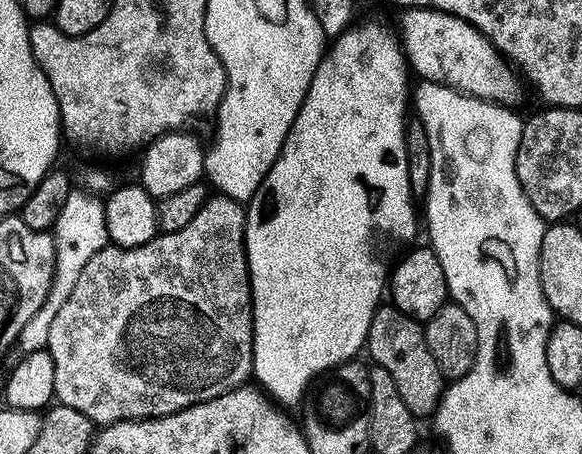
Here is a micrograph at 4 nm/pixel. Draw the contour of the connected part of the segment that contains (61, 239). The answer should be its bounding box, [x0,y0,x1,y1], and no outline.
[50,189,109,301]

